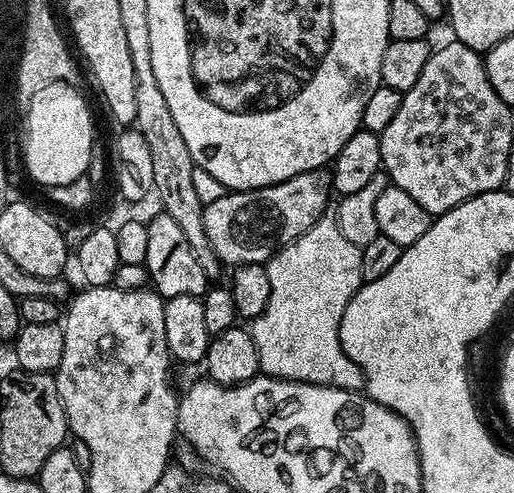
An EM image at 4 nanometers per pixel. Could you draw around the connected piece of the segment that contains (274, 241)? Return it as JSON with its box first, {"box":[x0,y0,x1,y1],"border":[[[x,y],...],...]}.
{"box":[204,169,330,266],"border":[[[315,169],[302,175],[294,175],[294,179],[286,179],[277,185],[262,187],[261,189],[242,189],[239,191],[226,191],[220,199],[204,207],[204,226],[206,239],[210,239],[210,247],[218,255],[218,259],[225,266],[238,265],[264,265],[278,250],[298,240],[304,232],[319,217],[325,216],[330,194],[330,177],[324,169]]]}

